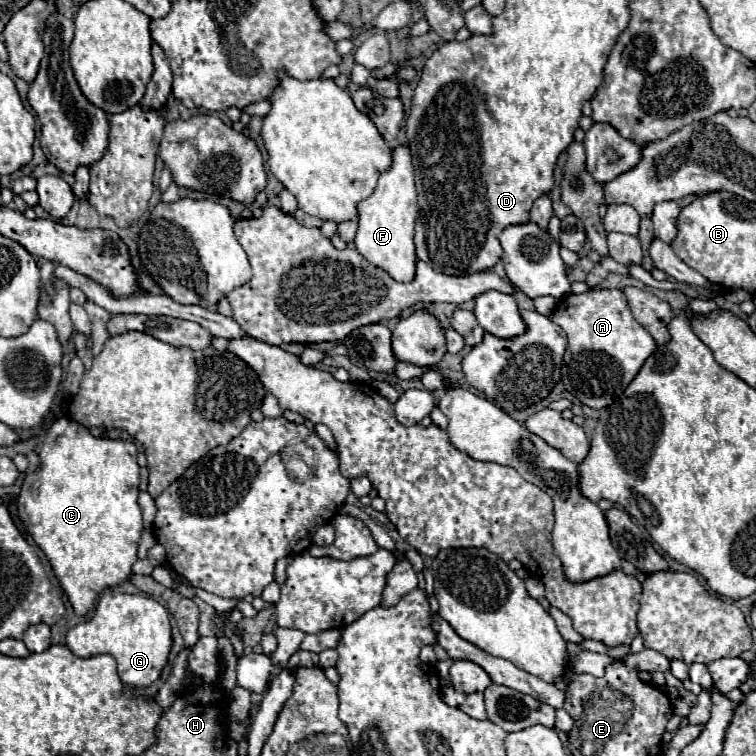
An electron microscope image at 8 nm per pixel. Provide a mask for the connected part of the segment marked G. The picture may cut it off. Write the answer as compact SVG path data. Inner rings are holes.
M104 592L94 616L68 630L66 646L80 658L104 652L112 654L118 662L120 680L132 688L146 688L160 676L170 654L172 634L168 610L150 596Z

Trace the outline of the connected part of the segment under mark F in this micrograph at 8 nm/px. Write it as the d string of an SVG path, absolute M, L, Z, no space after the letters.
M408 146L392 148L392 166L378 178L378 186L358 204L358 232L354 238L356 250L374 266L386 270L394 280L414 278L414 220L418 216L418 200L414 186L414 166Z

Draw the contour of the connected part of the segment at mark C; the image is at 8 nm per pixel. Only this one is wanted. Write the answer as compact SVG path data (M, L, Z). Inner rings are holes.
M62 416L50 426L38 452L40 468L24 478L22 492L18 496L18 516L26 524L34 542L48 556L54 574L78 616L84 616L92 610L94 600L104 588L126 582L132 574L130 566L136 562L138 542L144 528L138 506L140 466L136 454L138 448L134 442L96 438L86 426Z

